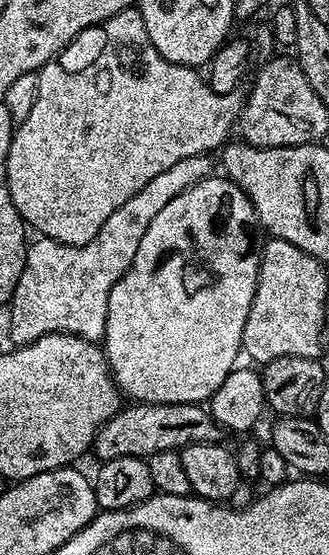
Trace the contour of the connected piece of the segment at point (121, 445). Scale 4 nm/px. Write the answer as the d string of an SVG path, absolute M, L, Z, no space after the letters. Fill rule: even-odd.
M130 403L116 412L108 422L97 432L93 439L92 455L98 456L98 461L114 460L115 458L127 458L128 456L140 456L148 458L151 454L159 454L159 450L171 450L176 452L192 444L216 444L222 439L223 429L218 424L212 412L204 403L200 404L143 404Z

